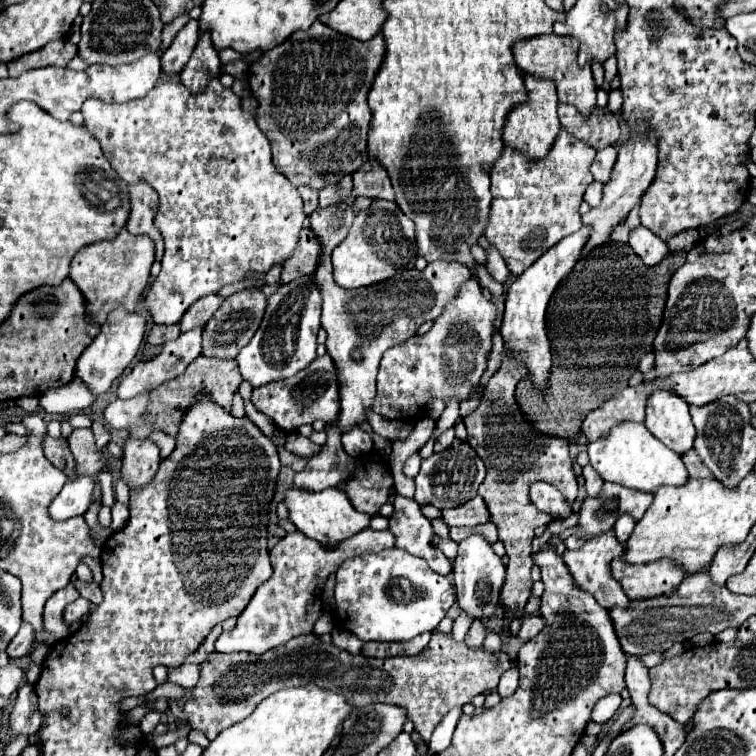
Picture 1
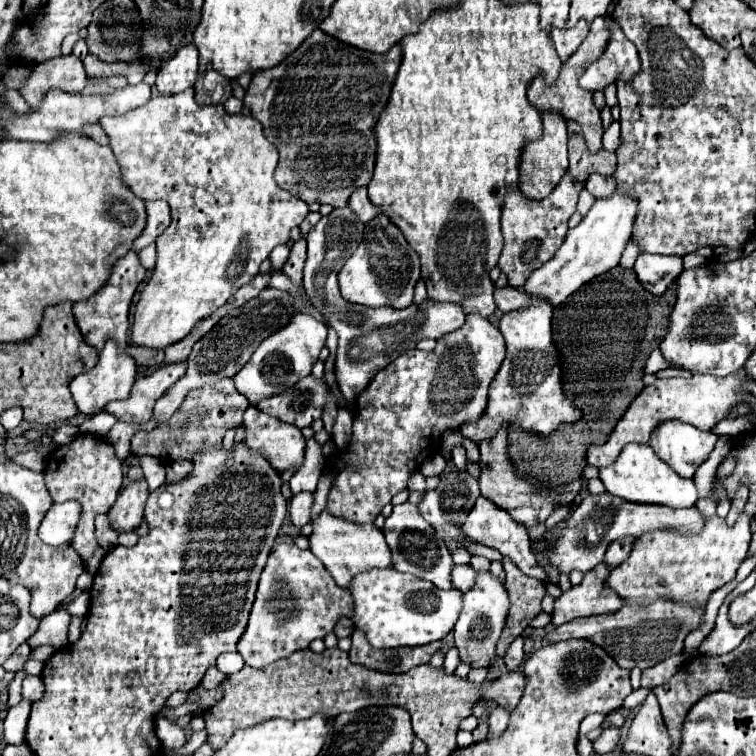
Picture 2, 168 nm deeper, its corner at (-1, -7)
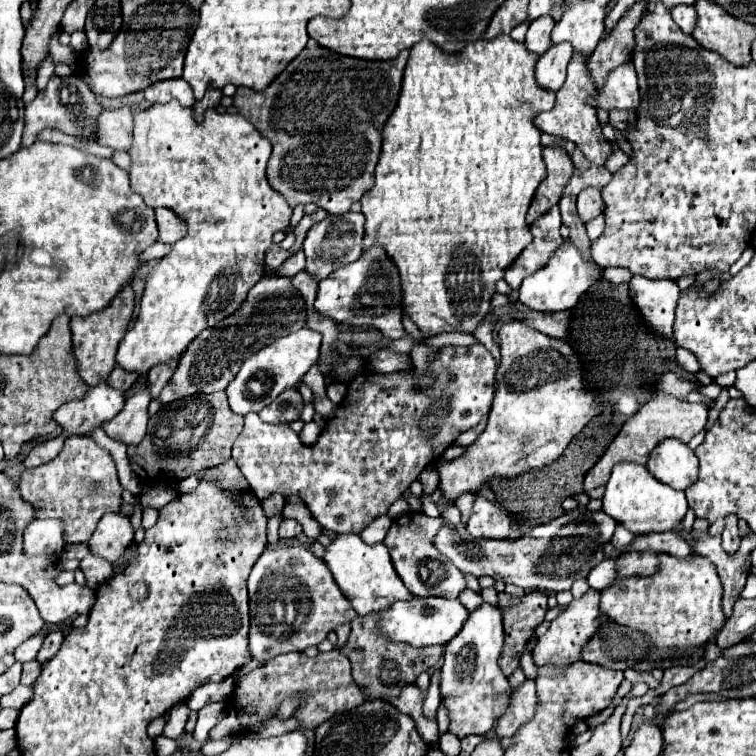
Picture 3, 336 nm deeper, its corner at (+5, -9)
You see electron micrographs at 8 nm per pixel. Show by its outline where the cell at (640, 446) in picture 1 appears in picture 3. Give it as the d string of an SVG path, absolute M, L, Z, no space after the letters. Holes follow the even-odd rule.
M620 463L612 469L602 503L604 503L602 511L608 513L612 519L620 521L620 525L634 535L672 531L688 511L688 501L684 491L674 491L672 487L662 485L658 479L654 479L648 473L646 467L632 463Z

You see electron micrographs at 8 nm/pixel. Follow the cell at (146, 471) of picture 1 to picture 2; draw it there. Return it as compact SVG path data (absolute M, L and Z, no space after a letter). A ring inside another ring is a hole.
M146 477L130 481L128 487L124 487L120 491L114 507L108 511L112 527L116 531L132 531L132 529L136 529L140 525L140 521L142 521L146 499L148 499Z

